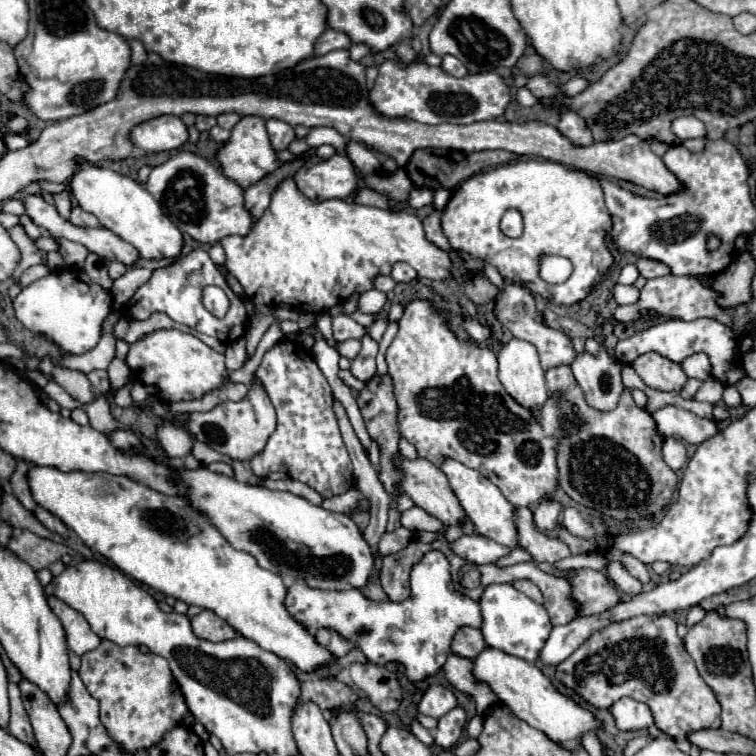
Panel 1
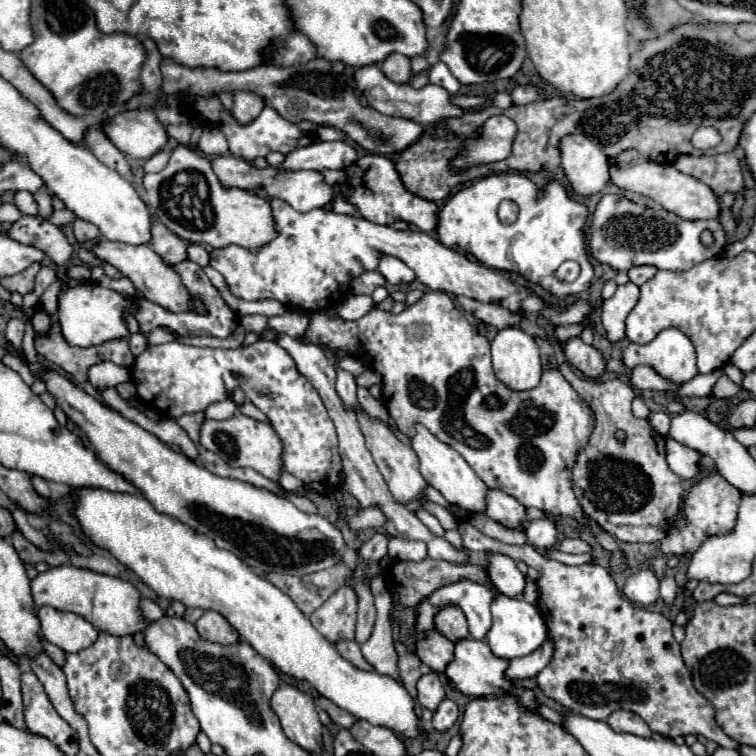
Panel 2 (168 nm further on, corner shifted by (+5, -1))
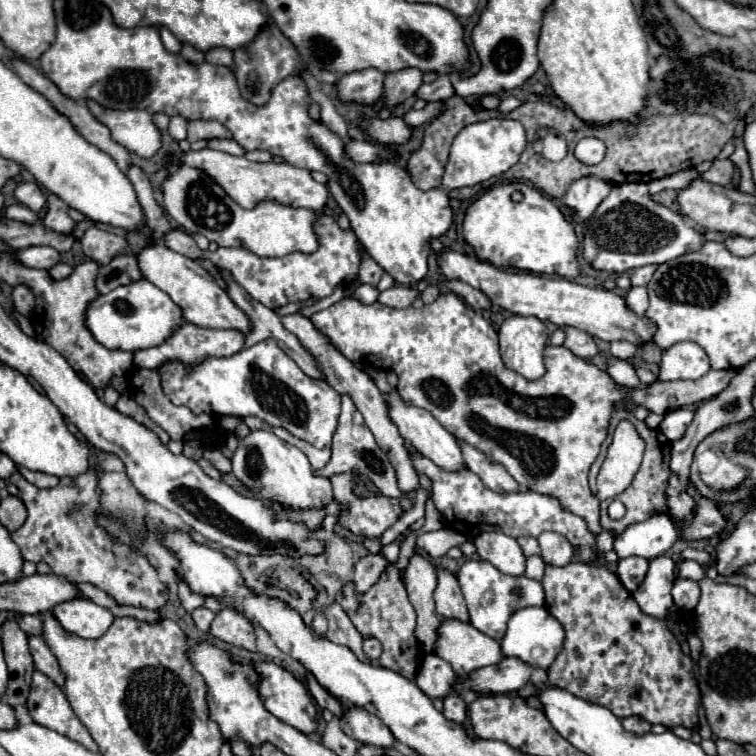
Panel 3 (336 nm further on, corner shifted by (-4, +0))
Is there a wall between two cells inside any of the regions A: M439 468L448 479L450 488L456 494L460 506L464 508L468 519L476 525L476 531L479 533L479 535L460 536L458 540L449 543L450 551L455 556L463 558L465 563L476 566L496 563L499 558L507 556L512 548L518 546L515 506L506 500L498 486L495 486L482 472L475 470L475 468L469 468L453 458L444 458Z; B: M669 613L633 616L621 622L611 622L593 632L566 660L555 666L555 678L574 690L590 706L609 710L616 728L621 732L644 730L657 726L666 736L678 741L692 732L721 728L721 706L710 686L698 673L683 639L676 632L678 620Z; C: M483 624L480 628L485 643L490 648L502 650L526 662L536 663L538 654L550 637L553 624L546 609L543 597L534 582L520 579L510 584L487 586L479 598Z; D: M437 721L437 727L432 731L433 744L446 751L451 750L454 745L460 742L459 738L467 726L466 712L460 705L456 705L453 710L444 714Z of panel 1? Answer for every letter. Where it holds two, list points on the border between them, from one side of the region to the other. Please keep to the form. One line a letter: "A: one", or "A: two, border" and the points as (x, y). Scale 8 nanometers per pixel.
A: two, border (479, 535), (485, 535), (511, 548)
B: two, border (609, 709), (618, 699), (628, 696), (642, 701), (649, 708), (654, 724)
C: two, border (510, 583), (526, 594), (542, 605)
D: one

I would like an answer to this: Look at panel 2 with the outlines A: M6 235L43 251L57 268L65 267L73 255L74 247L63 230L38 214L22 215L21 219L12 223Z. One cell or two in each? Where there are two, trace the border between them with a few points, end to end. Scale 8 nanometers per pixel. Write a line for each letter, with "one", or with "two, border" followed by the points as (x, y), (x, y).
A: one

